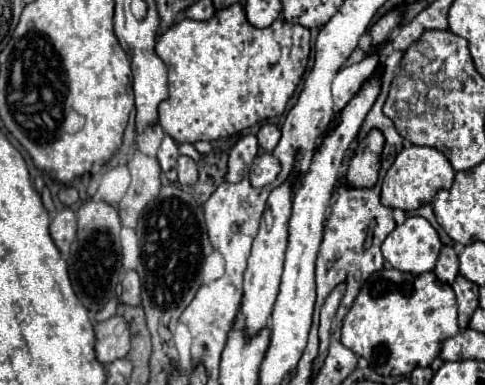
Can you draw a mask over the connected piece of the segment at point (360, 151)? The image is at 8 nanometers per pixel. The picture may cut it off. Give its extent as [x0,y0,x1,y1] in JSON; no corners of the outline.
[347,131,383,187]

